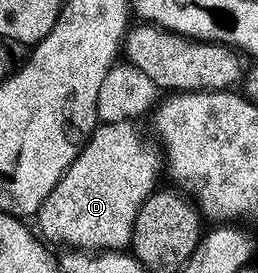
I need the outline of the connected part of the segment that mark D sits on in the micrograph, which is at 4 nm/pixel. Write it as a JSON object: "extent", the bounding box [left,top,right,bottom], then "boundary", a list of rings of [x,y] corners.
{"extent":[37,119,161,253],"boundary":[[[130,119],[109,121],[100,123],[90,133],[89,139],[76,154],[75,161],[64,170],[57,186],[53,186],[38,210],[37,232],[48,245],[64,244],[62,247],[67,250],[94,253],[117,252],[130,245],[137,210],[156,187],[155,175],[161,172],[161,156],[156,145],[150,139],[143,140],[142,134],[133,125]]]}

